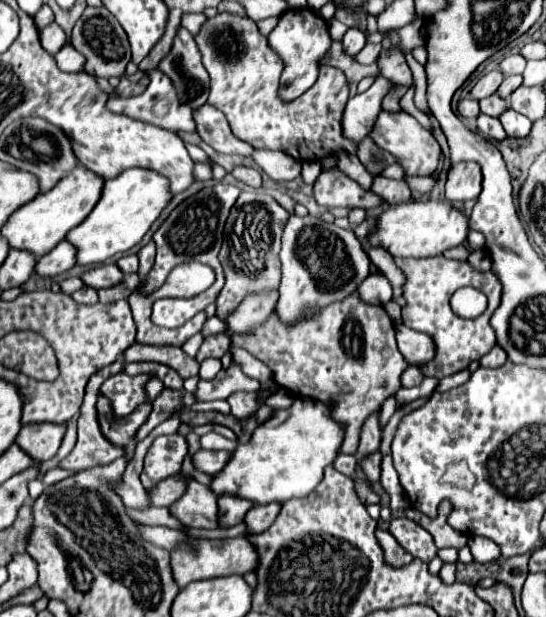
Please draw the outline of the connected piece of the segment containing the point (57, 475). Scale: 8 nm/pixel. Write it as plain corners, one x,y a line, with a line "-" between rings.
56,467
56,469
52,469
52,471
48,471
48,473
44,475
42,483
44,483
44,485
54,485
54,483
58,483
58,481
62,481
62,479
68,479
70,475
76,475
76,473
74,473
74,471
68,471
68,469
62,469
62,467

